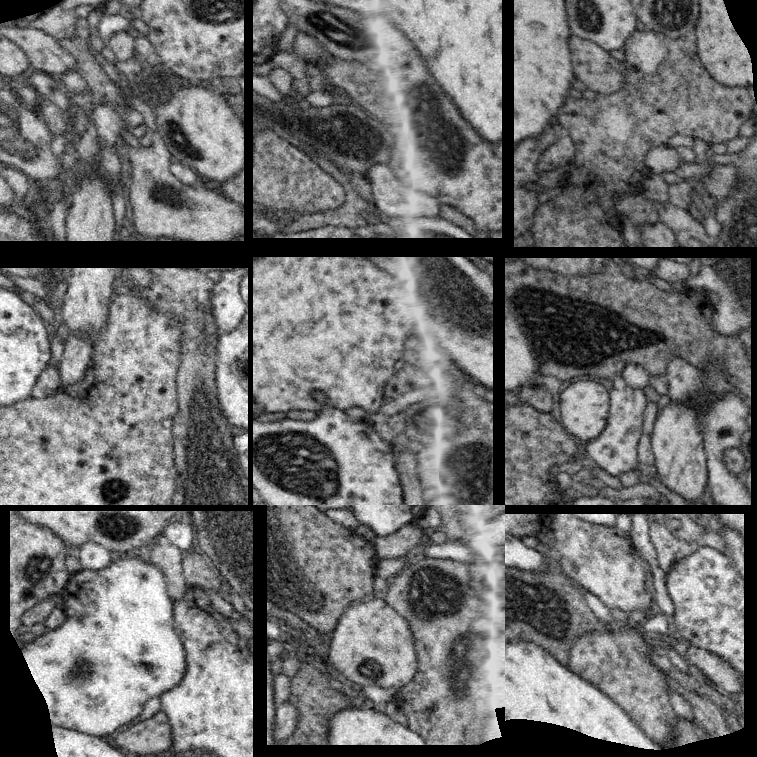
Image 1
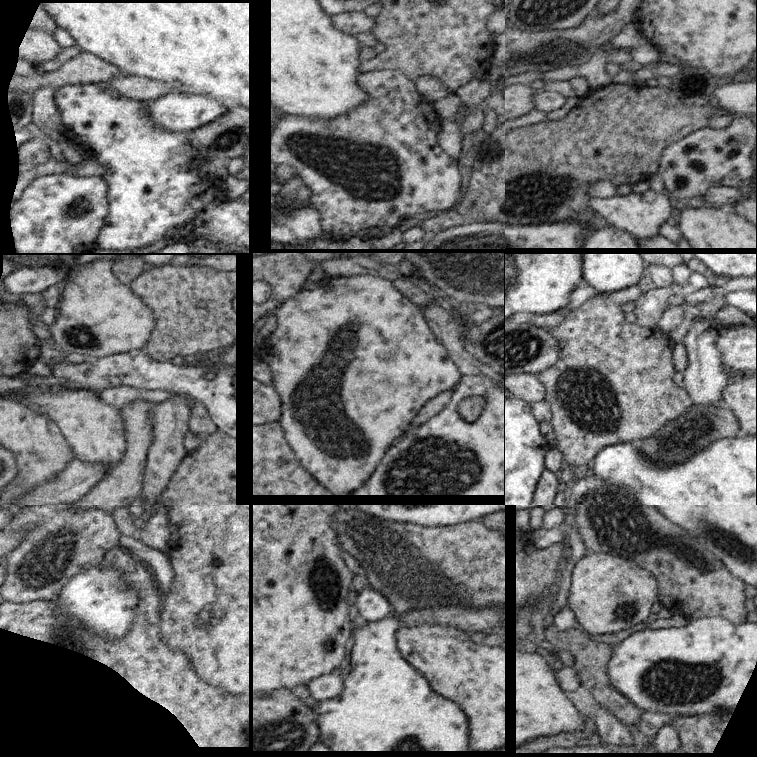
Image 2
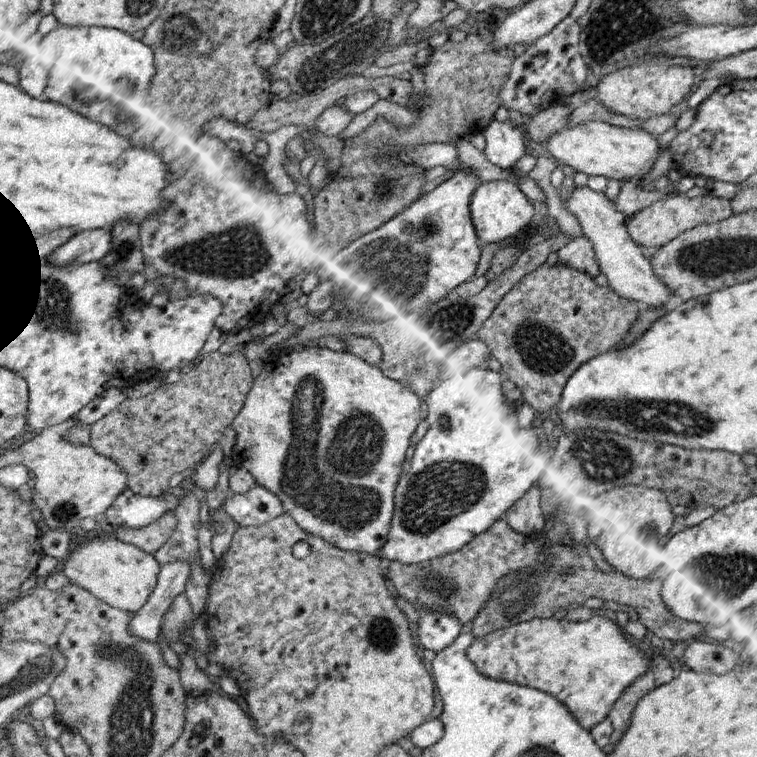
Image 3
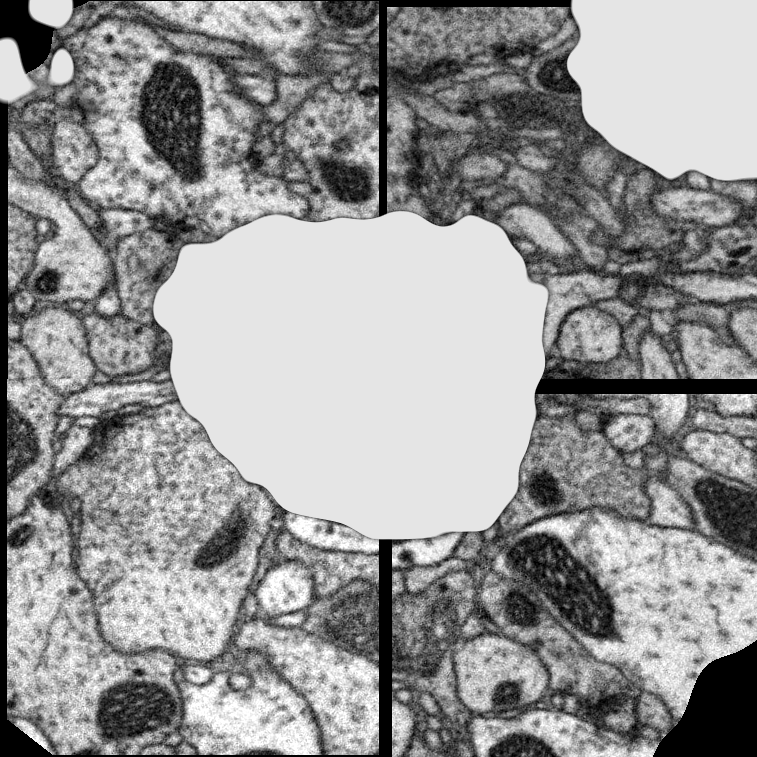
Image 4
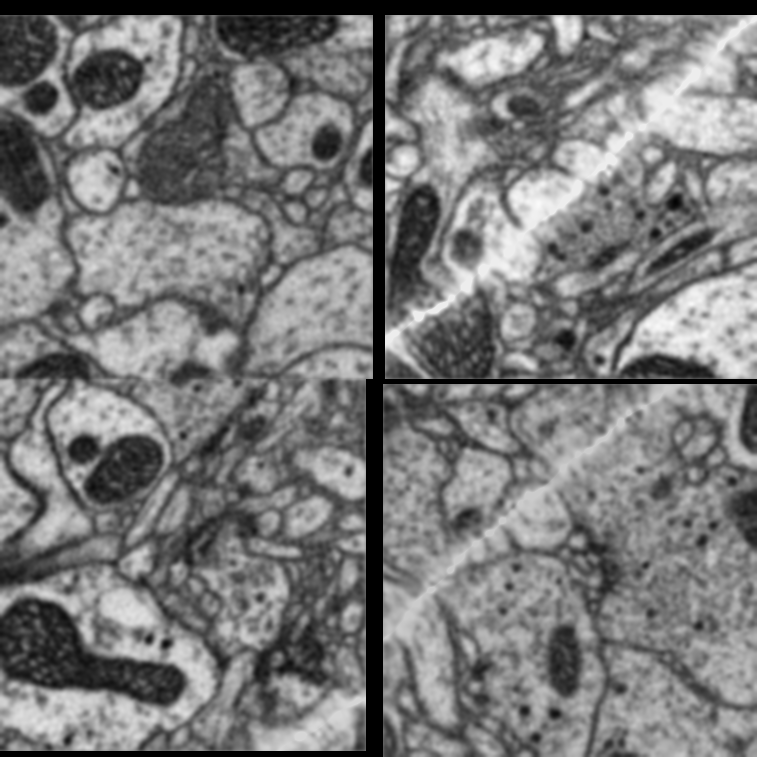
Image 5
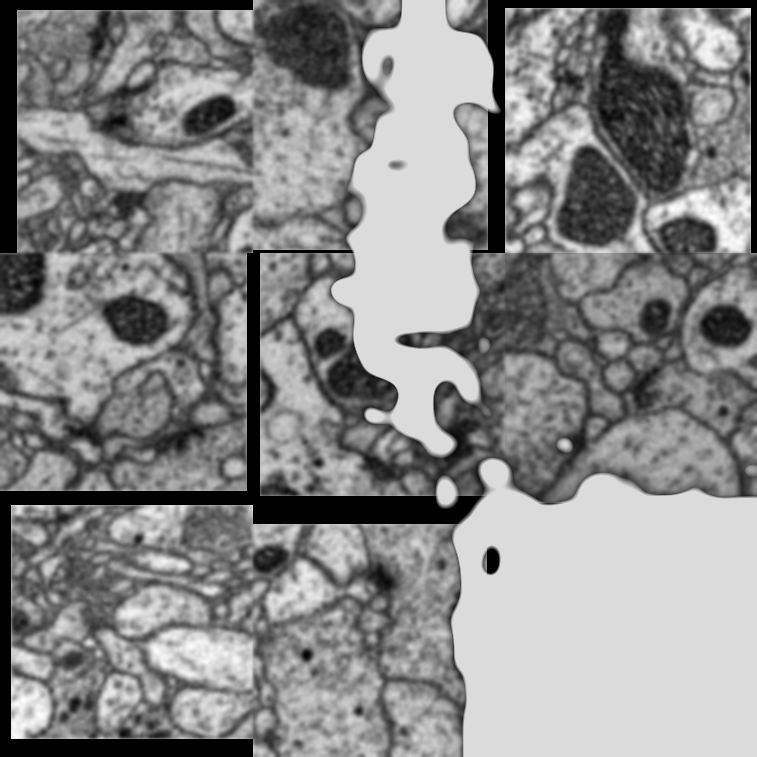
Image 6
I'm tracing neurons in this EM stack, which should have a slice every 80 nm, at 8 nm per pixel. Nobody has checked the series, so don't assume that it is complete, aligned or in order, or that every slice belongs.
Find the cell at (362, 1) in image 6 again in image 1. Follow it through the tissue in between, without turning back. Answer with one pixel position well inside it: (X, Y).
(312, 322)

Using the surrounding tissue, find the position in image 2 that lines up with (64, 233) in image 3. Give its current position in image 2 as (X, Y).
(202, 86)

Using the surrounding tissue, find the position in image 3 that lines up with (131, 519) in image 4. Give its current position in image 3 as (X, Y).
(274, 654)

